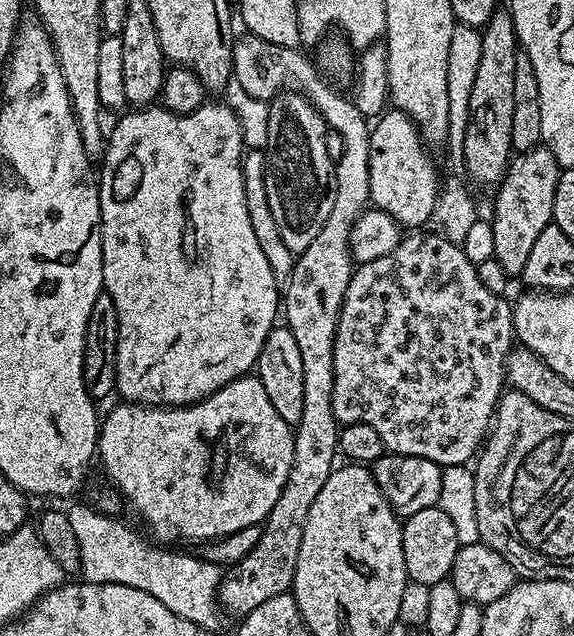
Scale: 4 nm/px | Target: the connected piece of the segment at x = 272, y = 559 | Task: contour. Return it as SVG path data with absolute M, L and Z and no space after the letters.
M245 32L239 33L235 37L232 48L232 74L240 82L244 91L248 92L248 96L273 100L283 92L302 94L318 109L327 127L340 136L342 151L334 163L332 212L328 212L328 220L324 224L324 228L320 228L316 240L312 240L312 244L308 244L304 253L295 257L292 272L284 282L284 324L292 332L292 336L296 336L296 345L300 347L300 360L304 364L304 416L300 416L298 425L293 427L292 468L288 472L284 492L280 492L280 500L276 500L272 512L266 517L256 548L252 548L252 552L248 552L248 556L244 556L244 560L237 562L218 586L217 604L227 615L230 613L245 616L248 612L252 612L252 608L260 608L260 604L264 604L264 600L272 600L272 596L280 596L293 587L296 556L300 556L300 540L304 536L304 520L308 520L308 508L312 508L312 500L316 500L320 488L324 488L324 480L328 480L328 476L336 468L334 458L339 457L338 432L340 423L332 412L332 384L334 383L332 356L334 355L334 341L336 340L340 308L344 304L344 292L348 292L350 278L356 269L354 256L350 252L350 233L358 217L371 205L368 156L370 155L372 126L368 118L360 112L356 102L347 95L346 99L344 95L337 94L325 82L327 79L320 73L319 67L313 61L310 63L300 51L302 50L298 48L286 50L283 46L268 44L268 40L260 40L260 36Z

